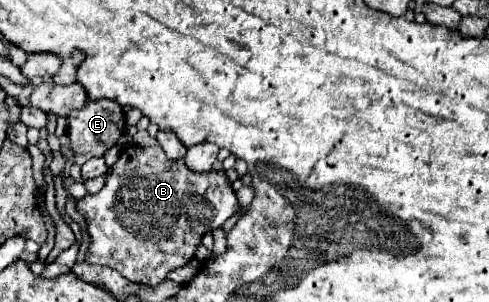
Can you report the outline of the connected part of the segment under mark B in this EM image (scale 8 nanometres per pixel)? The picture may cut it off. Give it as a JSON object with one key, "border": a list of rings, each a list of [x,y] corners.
{"border":[[[130,146],[122,150],[104,188],[98,194],[88,194],[78,200],[76,210],[88,220],[90,246],[86,262],[114,268],[130,282],[144,286],[158,286],[170,270],[190,264],[206,232],[222,228],[222,224],[236,214],[244,214],[224,172],[210,170],[208,174],[196,174],[184,160],[168,160],[160,146]]]}

